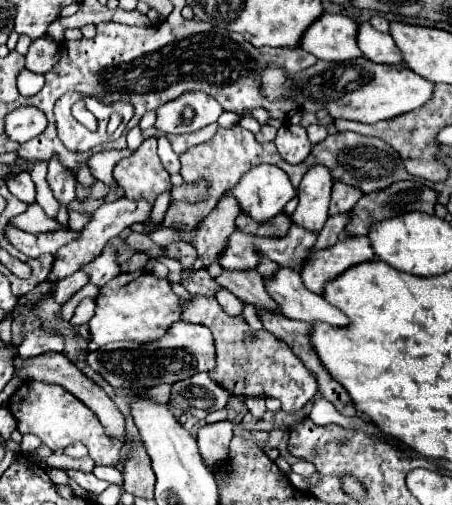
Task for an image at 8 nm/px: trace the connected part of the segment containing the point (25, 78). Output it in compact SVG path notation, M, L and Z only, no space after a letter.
M25 67L25 69L21 69L21 73L19 73L19 77L17 77L19 93L23 93L23 95L35 95L37 91L41 91L43 81L45 81L45 75L33 73L33 71L29 71L29 69Z

